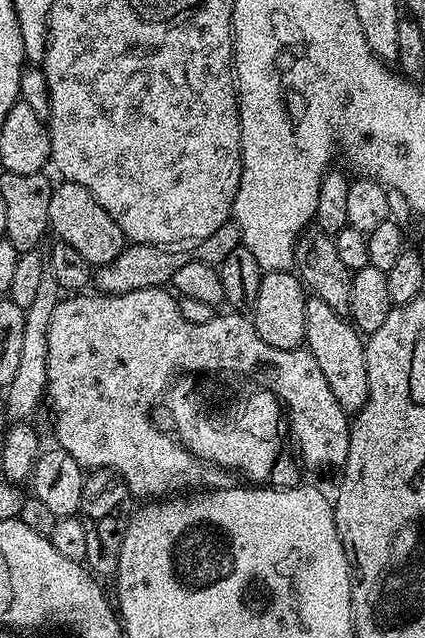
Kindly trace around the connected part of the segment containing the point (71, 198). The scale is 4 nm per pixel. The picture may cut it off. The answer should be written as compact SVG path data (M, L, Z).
M59 182L52 193L52 201L48 201L48 217L50 218L49 230L58 234L57 238L67 243L76 252L80 253L84 260L95 268L104 266L116 258L127 246L128 240L123 235L120 225L112 221L112 217L92 197L84 185Z

